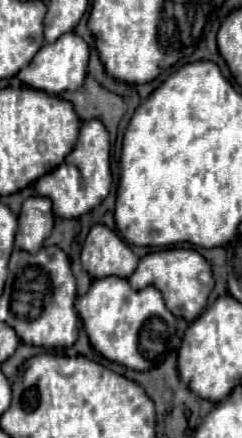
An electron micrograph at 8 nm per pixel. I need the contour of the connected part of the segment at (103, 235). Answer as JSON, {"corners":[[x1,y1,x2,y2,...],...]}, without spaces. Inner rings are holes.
{"corners":[[95,225,85,239,81,261,93,279,101,279,109,275,129,277,137,269,139,257,111,229]]}

